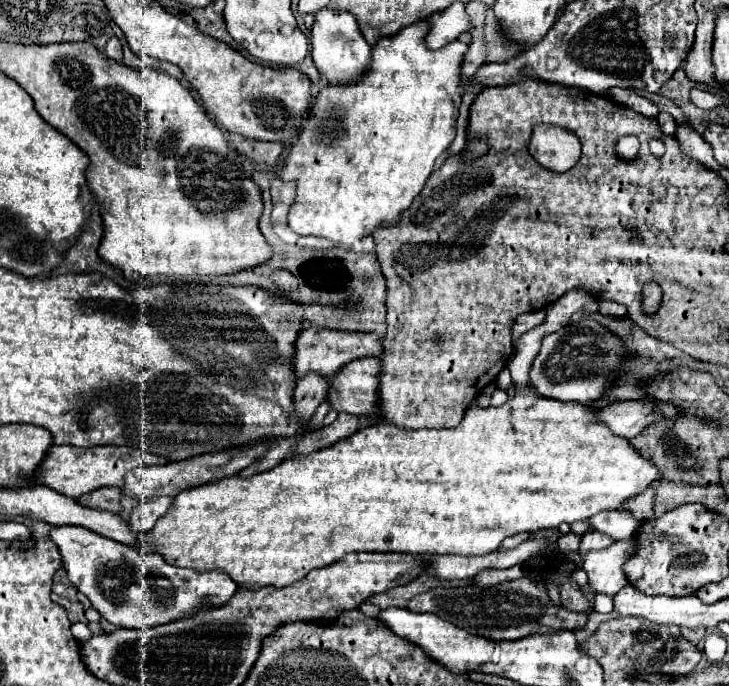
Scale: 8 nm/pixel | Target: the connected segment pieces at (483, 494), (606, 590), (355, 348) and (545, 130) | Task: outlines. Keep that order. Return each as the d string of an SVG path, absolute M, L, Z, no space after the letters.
M573 290L567 292L563 298L559 298L555 304L551 304L547 308L547 320L541 326L535 326L533 330L525 332L523 336L517 338L515 342L515 352L509 358L509 372L515 384L517 384L517 396L511 400L507 400L503 406L499 408L479 408L479 406L471 406L465 412L465 418L459 426L455 428L443 428L443 430L403 430L391 424L369 424L363 426L361 430L357 430L353 436L343 438L339 442L335 442L329 448L311 452L307 456L291 456L287 460L283 460L281 464L277 464L275 468L255 474L255 476L231 476L231 478L223 478L223 480L215 480L211 484L203 484L197 488L191 488L187 492L181 492L173 498L171 504L171 512L167 512L167 516L163 516L163 520L159 520L155 524L155 528L151 528L151 532L143 532L139 534L139 544L143 552L153 552L153 554L161 554L169 564L181 566L181 568L193 568L197 572L209 572L209 570L221 570L227 576L231 576L231 580L237 584L237 588L263 588L263 586L273 586L273 588L285 588L301 578L305 578L311 570L315 568L323 568L329 566L337 560L341 560L345 554L351 552L403 552L403 554L463 554L463 556L481 556L481 554L489 554L493 550L499 548L499 544L507 538L507 536L515 536L519 532L539 532L539 530L547 530L547 528L557 528L559 524L567 522L573 524L577 520L589 520L591 516L603 512L603 510L615 510L617 506L623 504L623 500L641 494L647 486L651 486L655 480L659 480L659 470L655 468L655 464L651 464L649 460L641 458L639 452L635 452L635 448L629 444L629 440L623 440L615 434L609 432L607 426L595 422L595 408L591 406L583 406L577 402L559 402L559 400L551 400L551 398L543 398L537 394L531 394L527 390L529 381L529 372L535 356L539 354L539 344L543 340L545 334L555 332L563 326L569 324L573 312L581 310L587 302L591 300L589 292L583 290Z
M635 536L619 540L599 552L585 552L583 568L589 576L589 588L603 594L617 594L621 588L625 588L629 580L623 572L623 564L631 552L635 552Z
M311 326L311 328L303 330L295 342L295 374L299 378L309 372L333 376L335 372L339 372L339 368L343 368L343 364L349 364L351 360L357 360L357 358L379 356L379 352L383 352L383 342L377 334Z
M539 124L533 128L527 148L531 156L539 160L541 166L555 172L567 172L569 168L575 166L575 162L581 156L577 136L559 126L549 124Z

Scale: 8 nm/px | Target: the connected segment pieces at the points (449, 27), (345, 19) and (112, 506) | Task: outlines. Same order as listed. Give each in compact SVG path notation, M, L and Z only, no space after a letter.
M455 2L455 4L447 6L443 12L431 14L429 24L431 24L431 30L427 34L427 46L431 50L437 50L437 48L457 40L461 34L473 30L471 18L467 16L463 2Z
M319 10L315 14L315 22L311 28L311 58L321 74L327 76L331 84L355 82L371 62L371 46L363 40L359 32L359 24L349 12L339 10Z
M97 488L95 492L87 492L87 496L79 496L79 504L95 510L107 510L107 512L119 512L119 488Z

